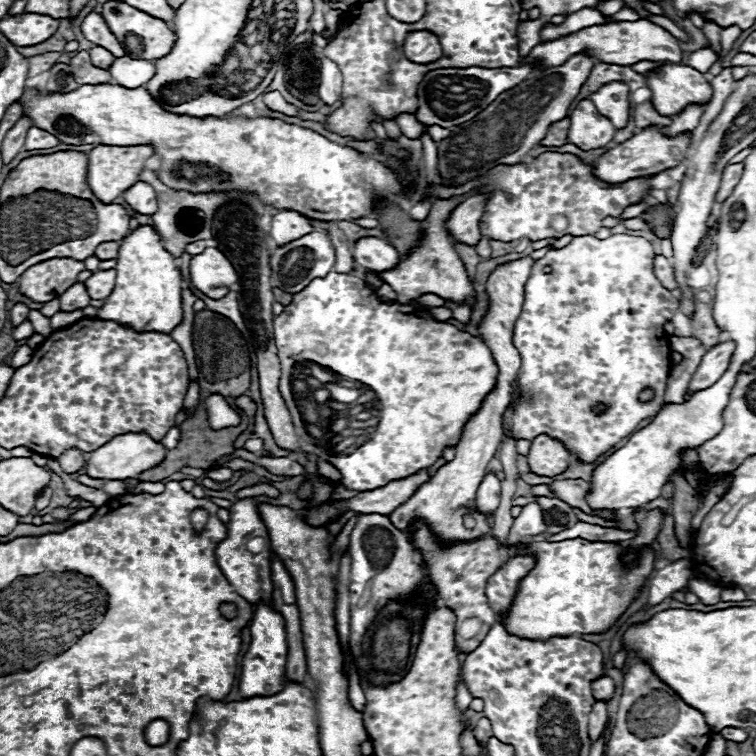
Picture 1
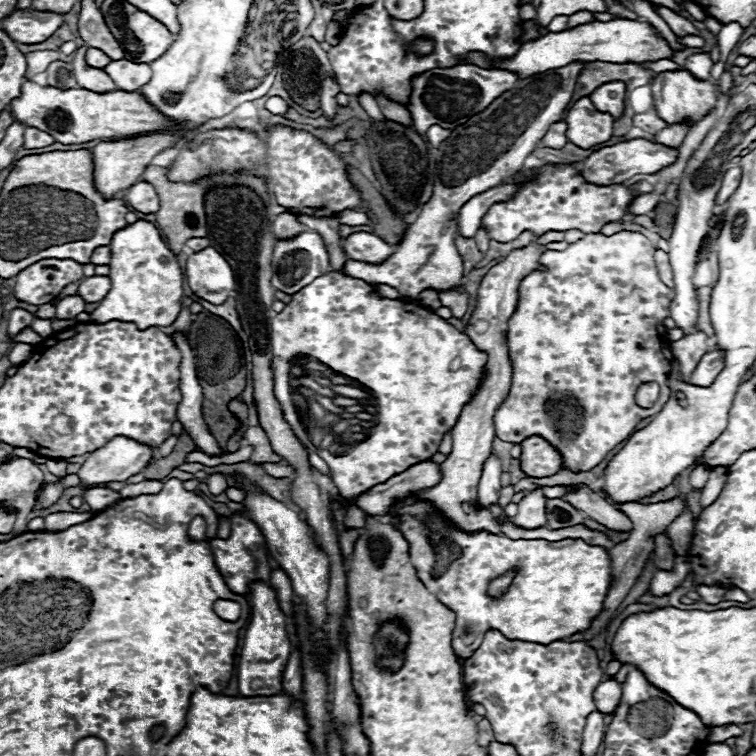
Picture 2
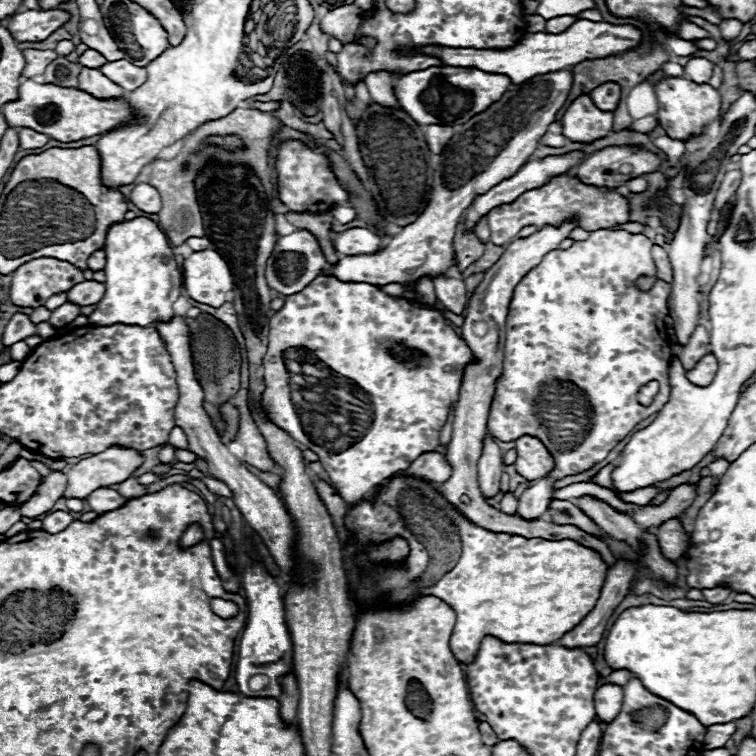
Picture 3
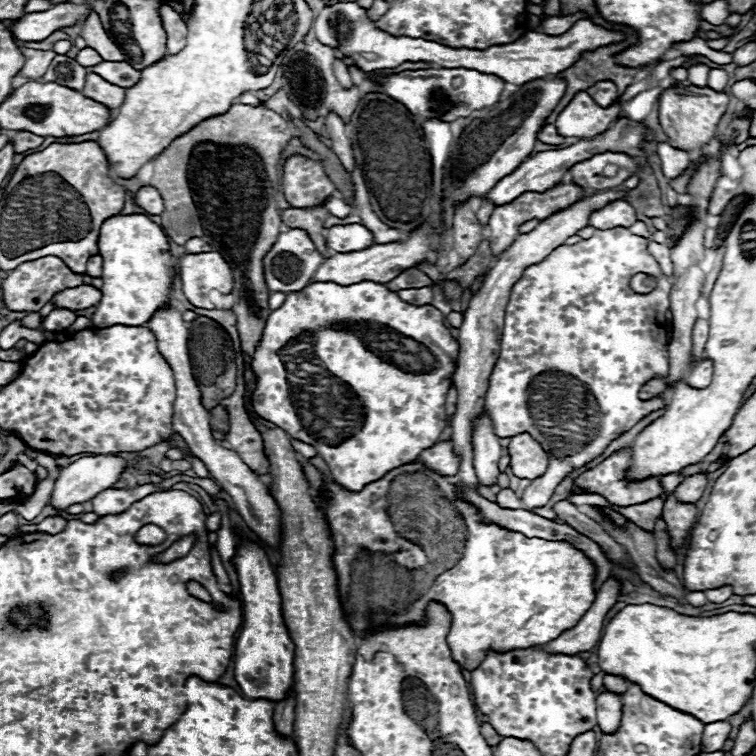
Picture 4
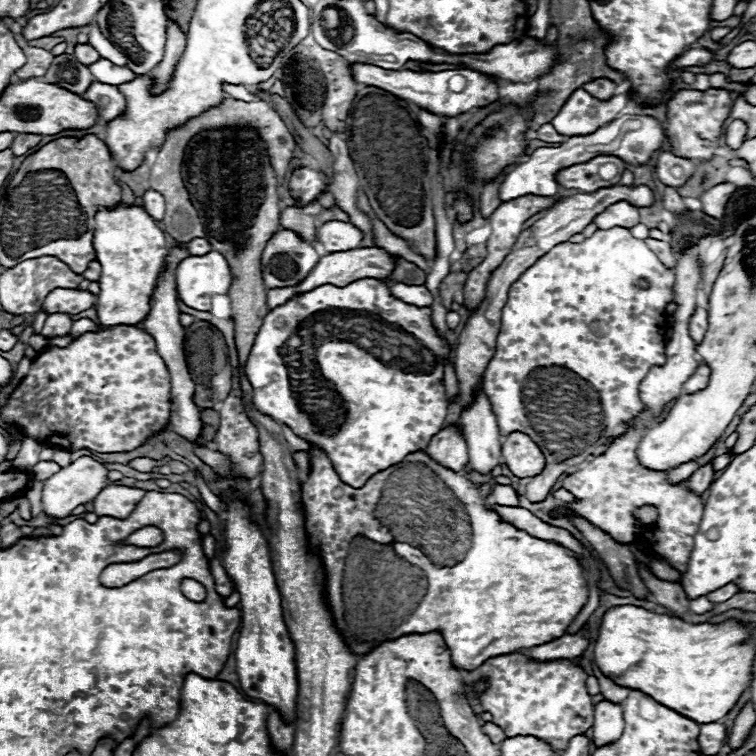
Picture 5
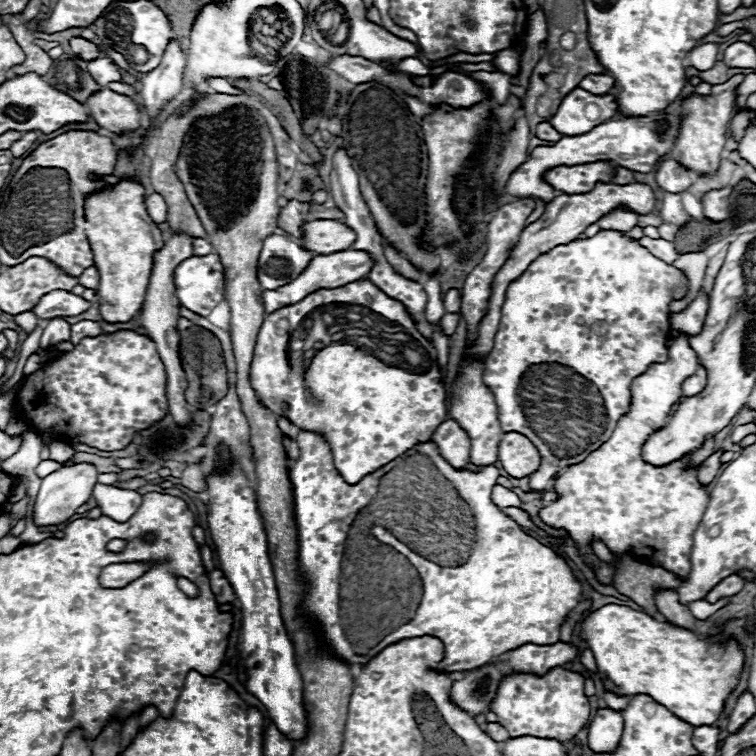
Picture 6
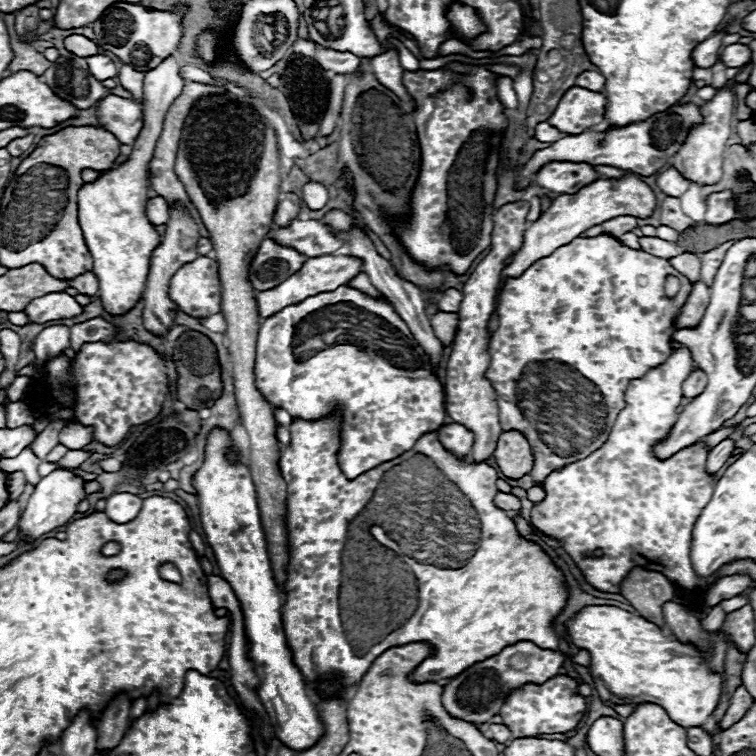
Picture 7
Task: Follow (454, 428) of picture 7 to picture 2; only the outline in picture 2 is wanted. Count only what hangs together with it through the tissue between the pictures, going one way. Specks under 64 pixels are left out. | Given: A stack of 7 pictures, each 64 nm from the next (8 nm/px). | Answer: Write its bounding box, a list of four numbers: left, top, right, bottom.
[356,460,442,516]

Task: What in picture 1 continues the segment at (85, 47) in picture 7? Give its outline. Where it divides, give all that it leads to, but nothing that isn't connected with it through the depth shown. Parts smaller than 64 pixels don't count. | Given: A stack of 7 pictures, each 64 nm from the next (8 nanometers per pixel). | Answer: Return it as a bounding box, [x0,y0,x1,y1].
[88,46,116,70]

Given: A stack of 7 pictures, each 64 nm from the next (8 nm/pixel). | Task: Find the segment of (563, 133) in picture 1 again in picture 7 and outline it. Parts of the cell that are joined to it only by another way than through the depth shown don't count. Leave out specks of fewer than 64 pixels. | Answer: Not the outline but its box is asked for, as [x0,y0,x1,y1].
[534,122,562,142]

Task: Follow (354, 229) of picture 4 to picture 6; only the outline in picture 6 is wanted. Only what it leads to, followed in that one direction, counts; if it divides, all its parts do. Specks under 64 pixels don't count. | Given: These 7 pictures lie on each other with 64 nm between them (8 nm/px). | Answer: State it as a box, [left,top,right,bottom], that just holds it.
[306,220,356,252]

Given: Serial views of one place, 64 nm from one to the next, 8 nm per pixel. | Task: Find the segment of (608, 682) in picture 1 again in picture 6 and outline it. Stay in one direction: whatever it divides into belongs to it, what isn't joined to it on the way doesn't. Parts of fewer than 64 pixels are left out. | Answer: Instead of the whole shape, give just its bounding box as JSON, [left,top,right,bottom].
[588,708,624,752]

